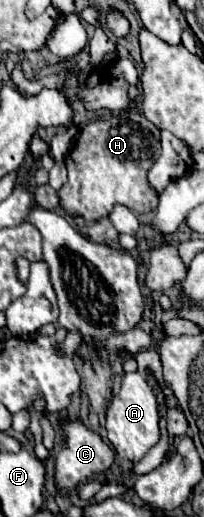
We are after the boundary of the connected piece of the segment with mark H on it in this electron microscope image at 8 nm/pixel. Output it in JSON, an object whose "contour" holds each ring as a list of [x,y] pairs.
{"contour":[[[123,110],[83,126],[75,140],[75,148],[65,158],[69,180],[59,190],[61,210],[67,216],[79,214],[89,224],[107,216],[115,204],[123,204],[137,214],[155,210],[159,194],[149,186],[147,172],[159,154],[159,128],[139,112]]]}

